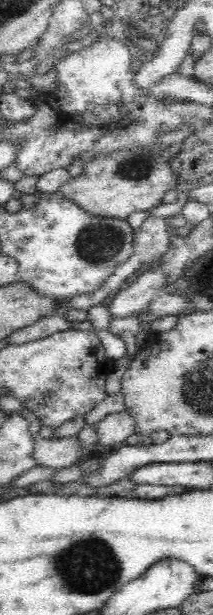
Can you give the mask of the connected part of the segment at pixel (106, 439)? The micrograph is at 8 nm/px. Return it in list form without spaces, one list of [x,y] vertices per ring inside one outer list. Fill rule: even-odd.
[[[124,409],[108,414],[97,424],[97,433],[101,445],[112,447],[125,443],[128,436],[136,432],[136,419]]]

